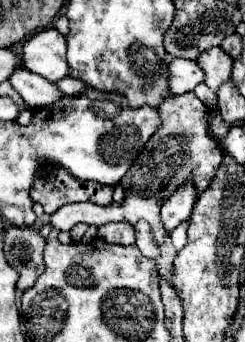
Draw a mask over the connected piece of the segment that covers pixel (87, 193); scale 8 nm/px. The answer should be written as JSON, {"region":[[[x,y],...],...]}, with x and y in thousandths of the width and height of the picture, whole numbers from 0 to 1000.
{"region":[[[171,503],[147,515],[122,573],[139,591],[171,596],[188,626],[220,626],[245,602],[278,591],[384,591],[416,602],[465,596],[457,544],[392,532],[327,532],[286,509]]]}

